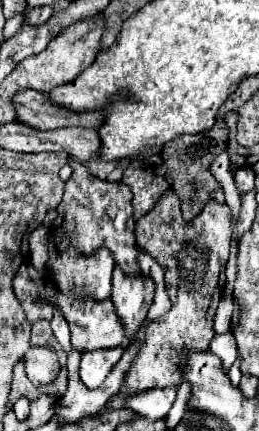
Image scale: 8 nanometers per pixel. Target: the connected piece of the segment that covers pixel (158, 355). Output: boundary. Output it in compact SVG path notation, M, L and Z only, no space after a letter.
M165 191L153 211L137 221L135 239L137 247L149 253L165 271L167 295L171 299L171 309L165 317L153 319L147 325L147 335L133 365L129 367L123 387L107 403L109 409L125 409L125 401L147 389L177 387L181 383L181 371L173 363L173 347L189 347L189 351L207 351L209 339L213 339L213 317L217 303L225 287L225 265L229 259L231 225L227 203L207 201L201 213L185 223L180 209L180 201L175 191Z

